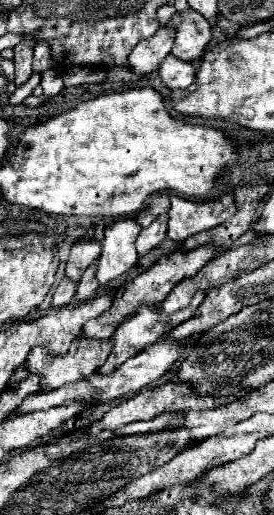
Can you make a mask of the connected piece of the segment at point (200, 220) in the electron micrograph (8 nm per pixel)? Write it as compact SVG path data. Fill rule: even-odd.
M171 196L167 236L171 240L185 240L197 232L223 224L225 216L229 216L229 214L189 214L189 200Z

